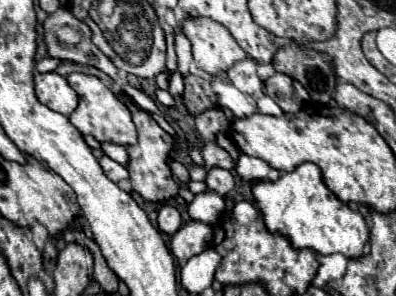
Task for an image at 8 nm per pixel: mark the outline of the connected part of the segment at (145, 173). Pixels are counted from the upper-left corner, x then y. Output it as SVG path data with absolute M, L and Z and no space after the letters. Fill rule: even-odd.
M122 89L116 91L116 97L130 109L132 113L132 121L138 129L138 143L136 145L128 145L128 173L130 173L130 183L132 183L132 191L138 193L144 201L152 201L152 203L166 203L172 197L178 195L180 185L174 181L172 171L168 167L168 157L170 157L170 149L172 149L172 137L154 121L154 117L150 113L146 113L144 109L140 109Z

